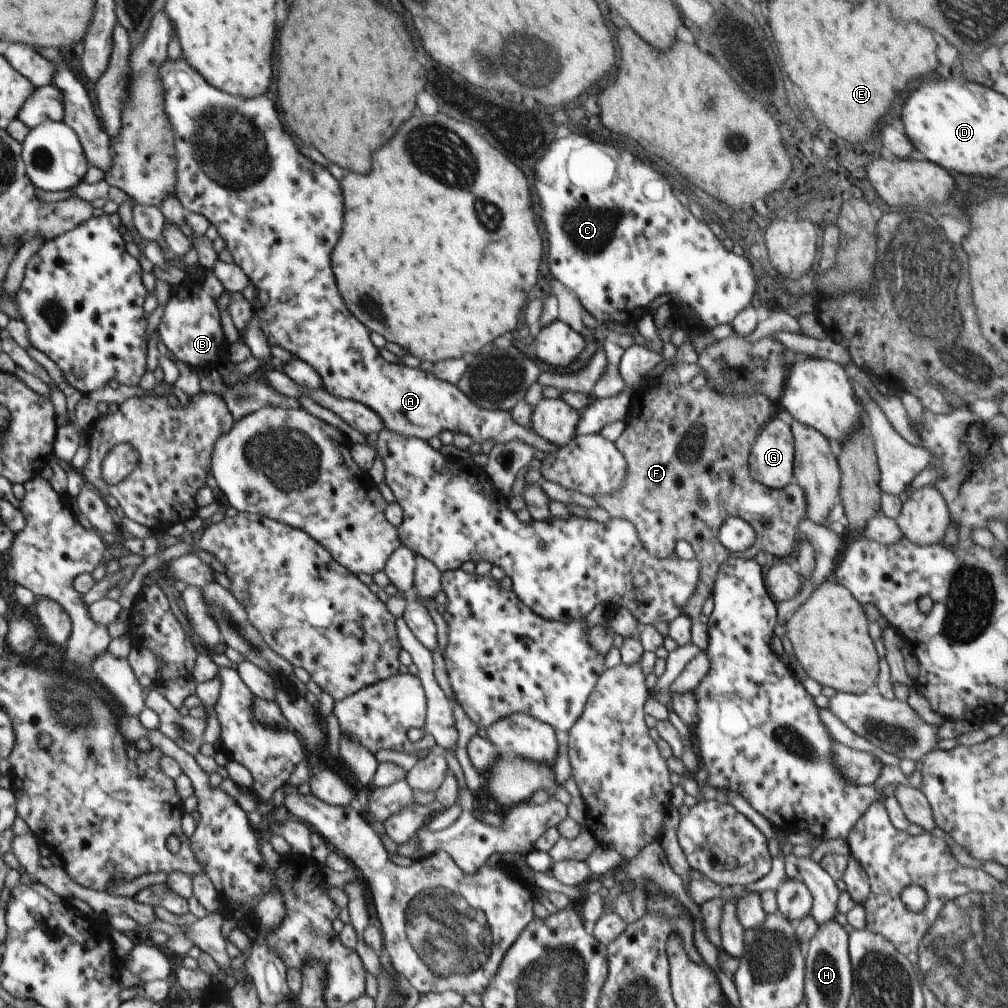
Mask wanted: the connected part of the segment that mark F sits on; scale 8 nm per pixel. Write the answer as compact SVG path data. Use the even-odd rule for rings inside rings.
M660 382L656 385L658 385L658 388L654 388L656 392L668 392L678 396L686 412L674 414L674 432L672 432L672 422L666 420L662 422L662 416L654 418L654 414L636 414L637 394L634 392L631 396L631 411L626 418L626 428L614 442L627 462L624 486L620 491L614 491L612 494L596 495L595 501L612 517L622 517L633 522L643 545L655 557L665 559L674 556L673 551L678 540L686 540L693 545L697 561L701 564L701 576L695 593L683 609L683 614L696 621L704 601L711 596L716 575L728 557L741 556L743 559L753 559L758 552L766 552L783 560L789 560L794 544L801 539L799 523L802 518L807 517L807 500L805 490L798 482L790 482L784 488L773 490L754 480L750 474L749 456L752 445L760 430L774 416L774 404L767 396L720 394L708 384L699 390L695 390L690 383L676 388L664 388ZM733 516L742 516L746 520L752 518L754 520L752 528L756 531L756 542L753 546L737 554L728 550L718 538L721 524L728 517Z

